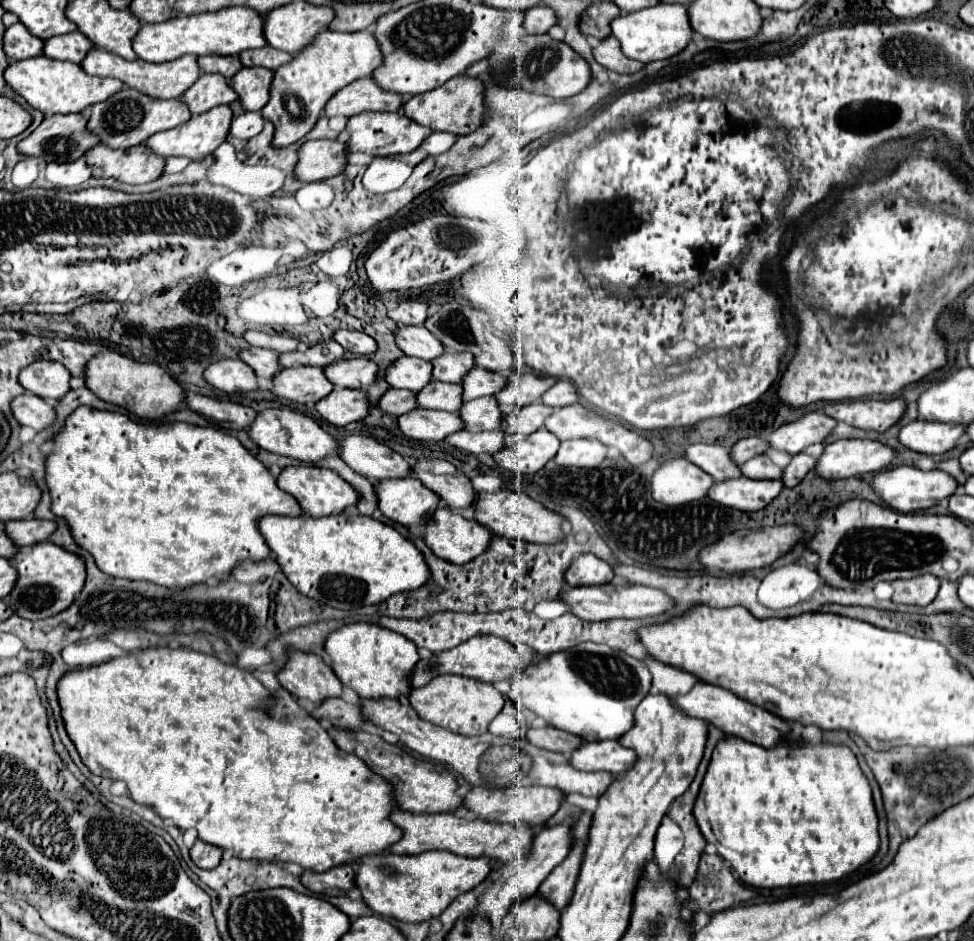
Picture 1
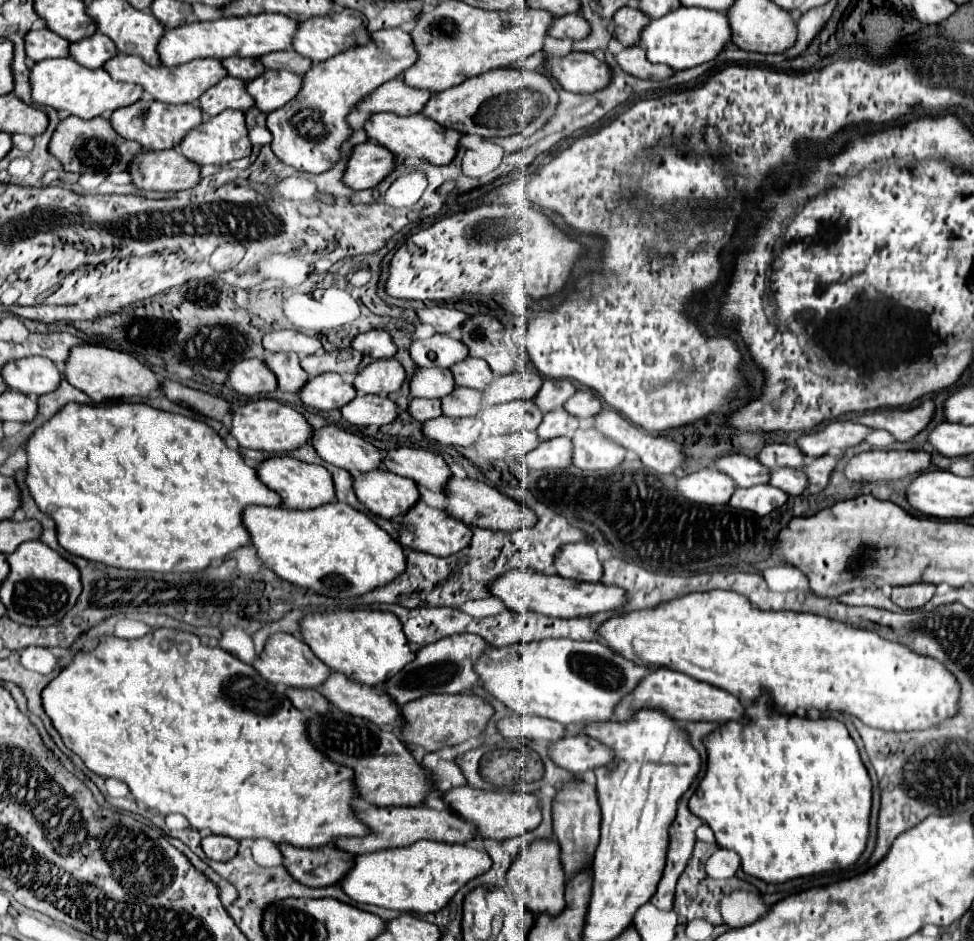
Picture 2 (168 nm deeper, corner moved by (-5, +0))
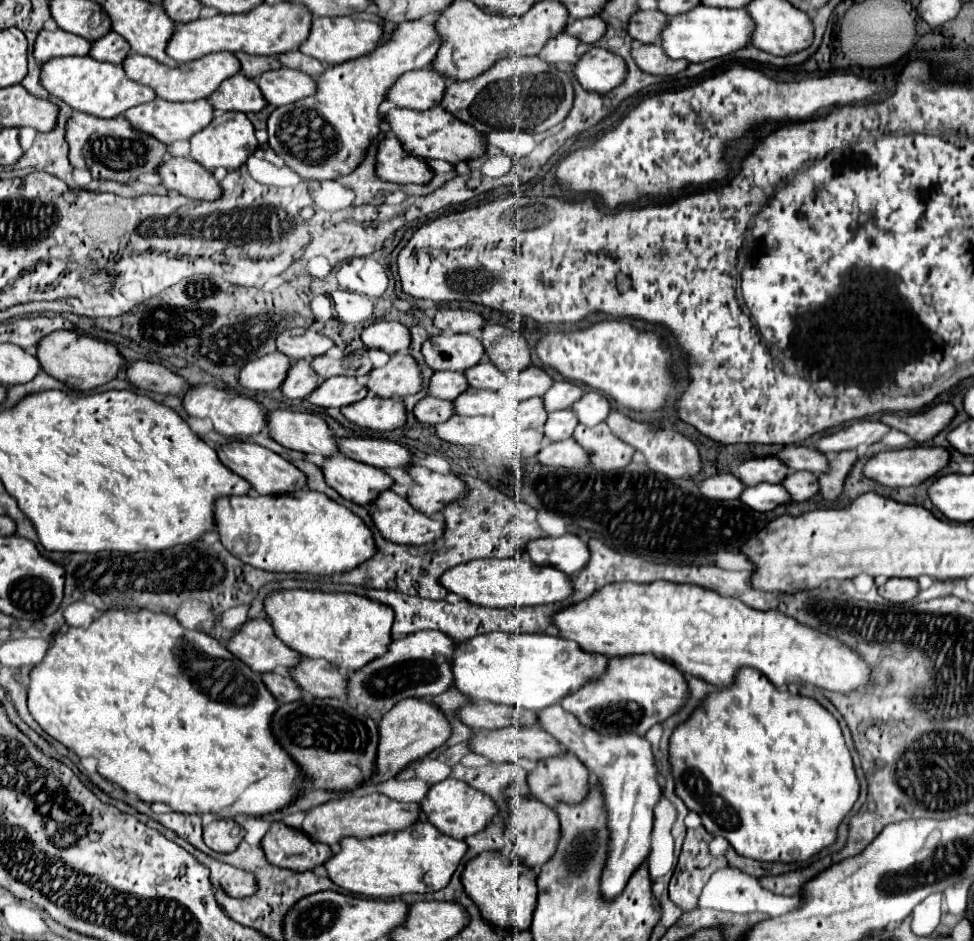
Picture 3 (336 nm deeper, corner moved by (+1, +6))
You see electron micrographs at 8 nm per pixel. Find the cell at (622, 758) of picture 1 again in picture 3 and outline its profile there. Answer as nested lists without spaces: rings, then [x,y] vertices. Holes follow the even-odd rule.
[[[516,724],[492,730],[488,736],[472,736],[470,748],[492,762],[520,762],[522,758],[538,762],[544,758],[562,756],[566,752],[552,734],[544,732],[544,728],[520,728]]]

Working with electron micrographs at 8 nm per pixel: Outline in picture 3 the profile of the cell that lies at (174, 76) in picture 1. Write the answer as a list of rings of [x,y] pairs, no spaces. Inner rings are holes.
[[[130,52],[126,56],[126,60],[122,62],[122,68],[124,68],[124,72],[130,80],[134,80],[138,84],[144,84],[144,86],[150,86],[156,92],[158,98],[172,100],[172,102],[186,102],[186,100],[208,98],[210,92],[214,92],[220,86],[222,80],[226,80],[226,78],[230,78],[238,72],[240,62],[236,60],[234,54],[220,52],[220,54],[206,54],[198,60],[178,64],[176,68],[168,68],[168,66],[162,66],[160,62],[156,62],[152,58]]]

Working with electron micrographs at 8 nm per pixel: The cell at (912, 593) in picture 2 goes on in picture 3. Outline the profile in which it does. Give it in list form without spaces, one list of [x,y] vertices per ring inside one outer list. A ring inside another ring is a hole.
[[[890,578],[878,588],[878,594],[882,598],[886,598],[890,602],[896,602],[896,604],[912,600],[918,592],[920,592],[918,582],[916,580],[908,580],[908,578]]]

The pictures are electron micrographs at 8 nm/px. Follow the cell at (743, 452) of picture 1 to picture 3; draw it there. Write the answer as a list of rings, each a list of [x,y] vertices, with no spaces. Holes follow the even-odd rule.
[[[784,446],[776,458],[782,464],[788,464],[788,468],[794,470],[808,470],[812,474],[820,474],[824,472],[824,468],[828,468],[828,458],[808,446]]]

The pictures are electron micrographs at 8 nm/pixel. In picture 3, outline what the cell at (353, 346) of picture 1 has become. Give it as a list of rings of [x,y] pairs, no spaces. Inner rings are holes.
[[[376,322],[362,332],[362,344],[366,348],[376,348],[386,354],[404,352],[410,346],[408,328],[400,322]]]

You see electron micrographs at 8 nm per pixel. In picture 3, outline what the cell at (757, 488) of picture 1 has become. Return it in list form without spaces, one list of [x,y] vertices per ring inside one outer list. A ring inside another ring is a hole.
[[[756,484],[756,486],[748,486],[744,488],[744,492],[740,494],[740,500],[750,506],[752,510],[758,512],[768,512],[774,510],[778,504],[784,504],[786,500],[790,500],[788,492],[784,492],[782,484]]]

